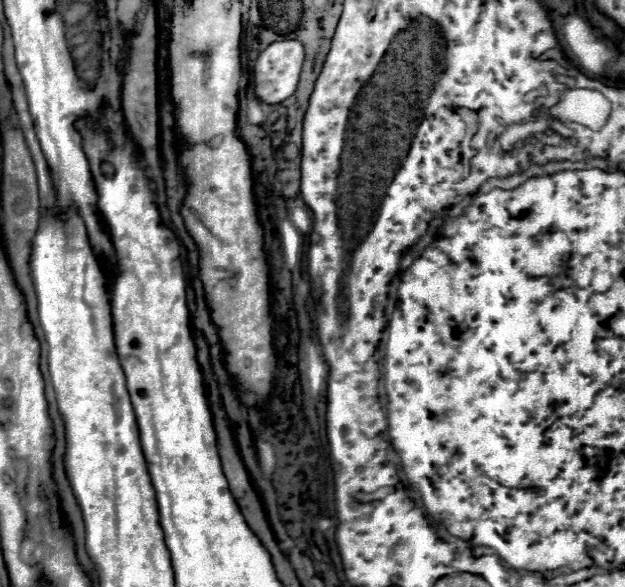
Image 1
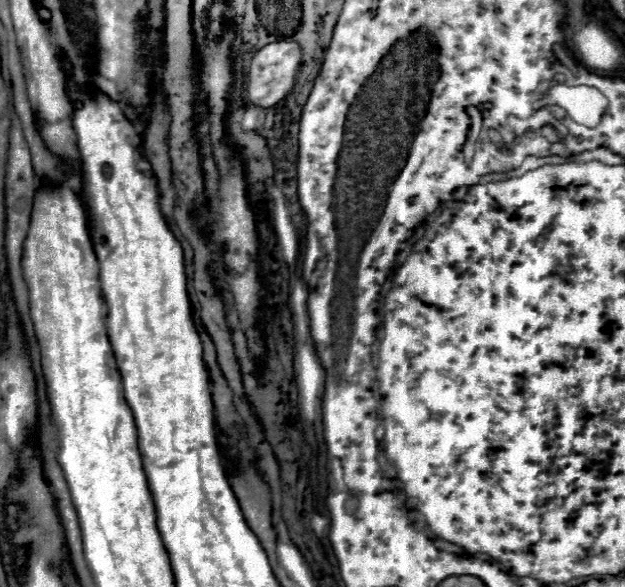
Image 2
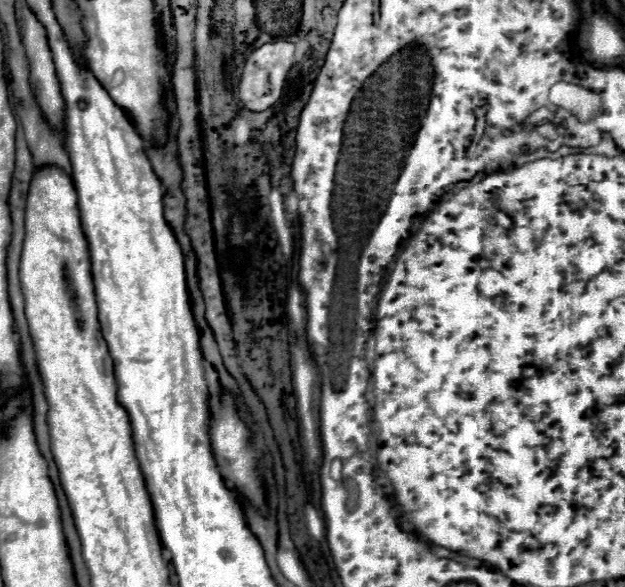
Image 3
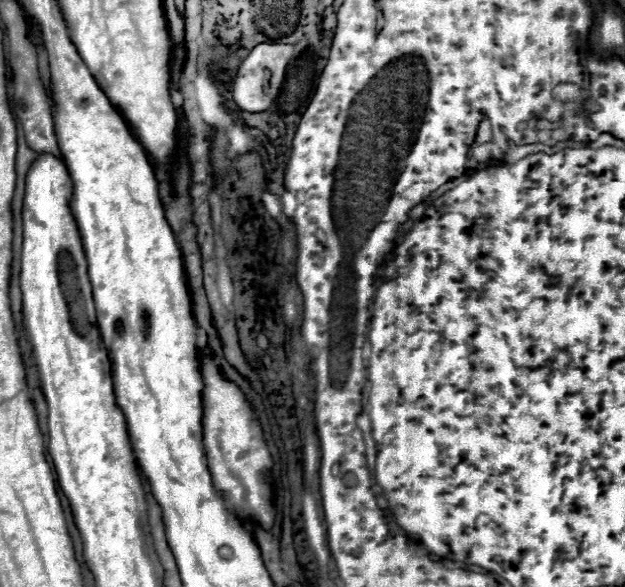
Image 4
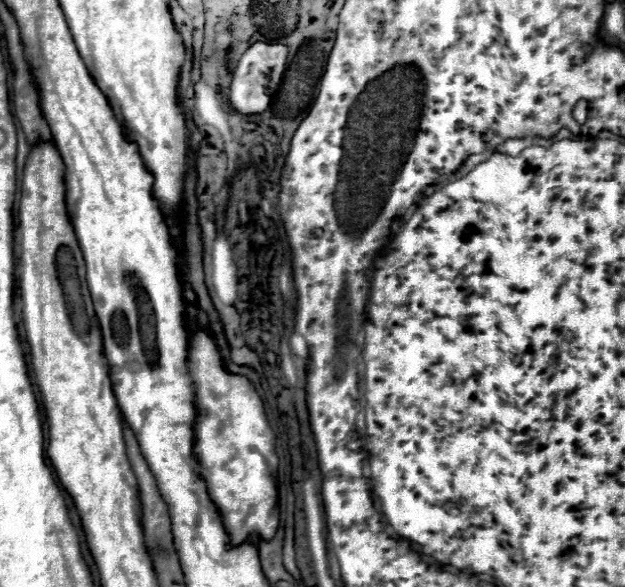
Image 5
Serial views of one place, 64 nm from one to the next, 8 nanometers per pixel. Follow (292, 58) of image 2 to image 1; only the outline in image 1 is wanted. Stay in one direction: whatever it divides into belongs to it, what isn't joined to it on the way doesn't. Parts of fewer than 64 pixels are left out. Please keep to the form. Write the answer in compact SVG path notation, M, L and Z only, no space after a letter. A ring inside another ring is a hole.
M298 40L270 44L254 66L254 92L266 104L278 104L296 92L304 64L304 46Z

